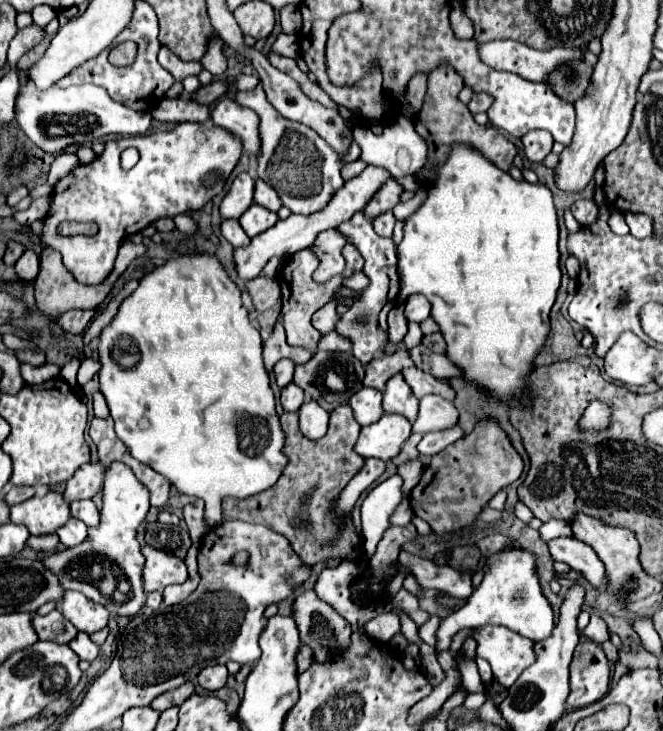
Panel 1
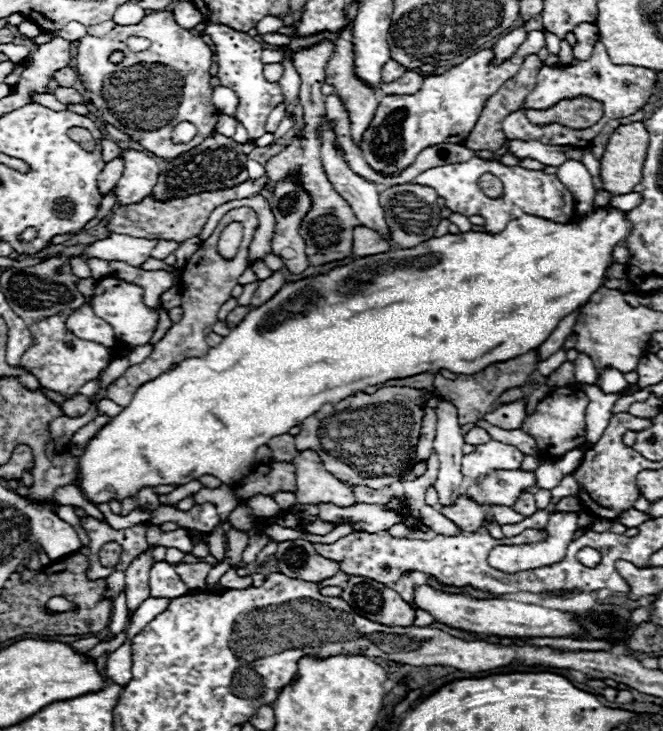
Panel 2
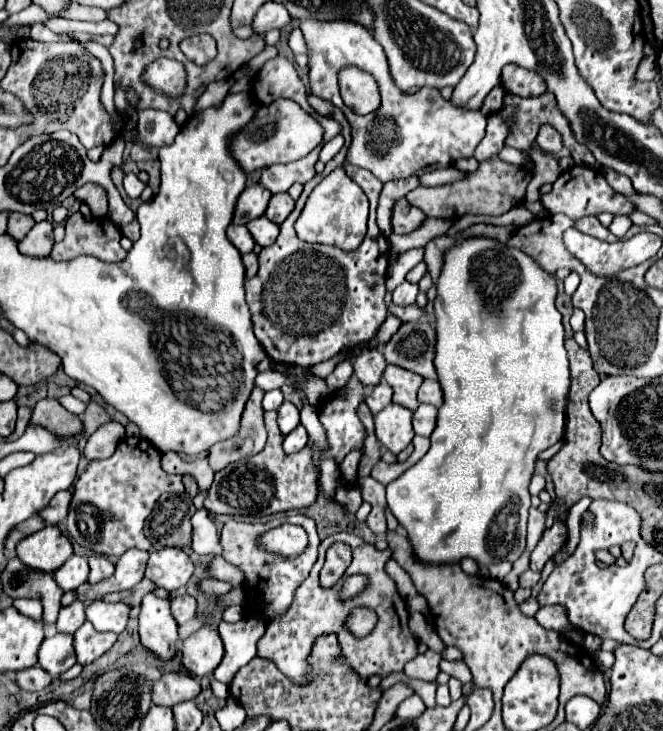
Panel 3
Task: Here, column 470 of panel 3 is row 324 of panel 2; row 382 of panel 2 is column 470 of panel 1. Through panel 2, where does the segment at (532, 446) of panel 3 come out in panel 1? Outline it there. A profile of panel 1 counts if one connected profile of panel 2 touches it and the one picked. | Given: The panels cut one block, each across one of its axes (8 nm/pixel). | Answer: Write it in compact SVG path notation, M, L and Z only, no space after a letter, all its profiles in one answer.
M454 144L450 148L446 162L436 168L434 184L430 188L426 188L426 202L418 208L418 212L414 212L410 218L404 220L404 240L396 248L400 280L396 301L403 303L410 294L424 294L432 304L432 318L440 324L442 336L446 340L446 356L464 370L464 378L484 386L496 398L510 400L526 386L526 378L530 374L532 362L534 362L536 354L540 352L540 348L544 346L548 330L550 330L548 314L550 314L550 308L556 300L556 292L560 286L558 236L560 236L560 230L558 230L556 208L552 204L552 192L544 184L540 184L540 182L528 184L526 180L514 180L508 172L496 168L484 154L476 152L476 148L472 148L468 144Z

